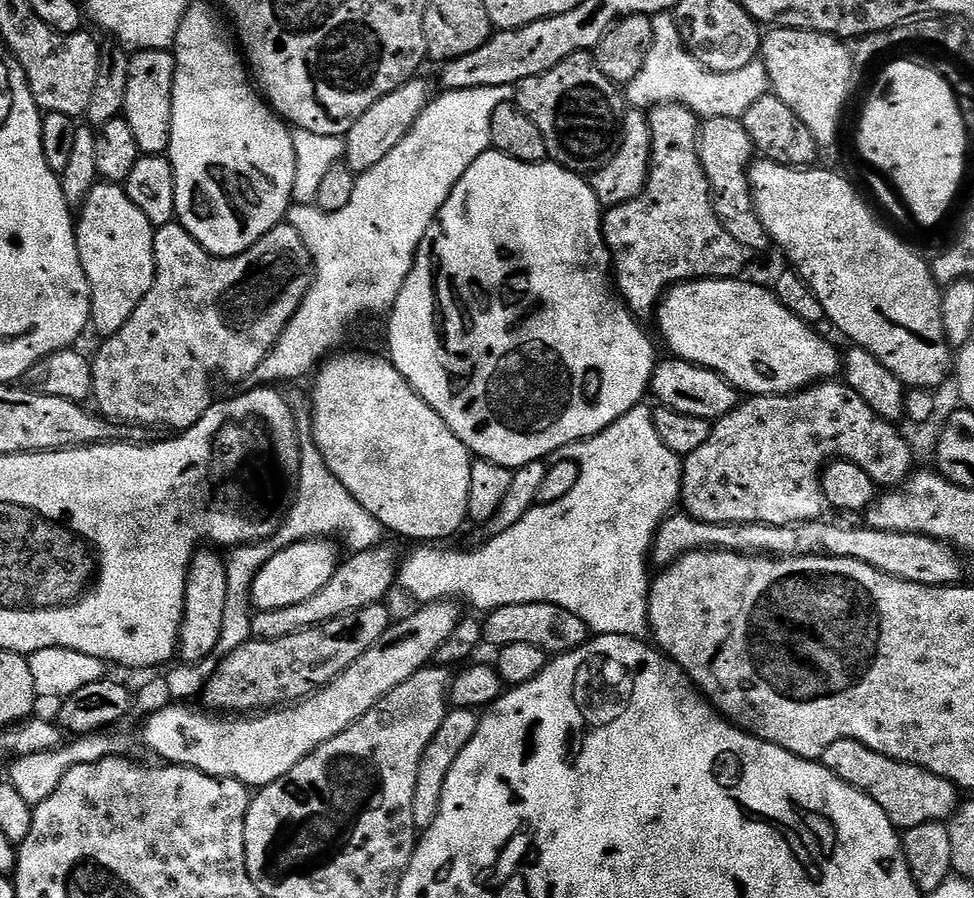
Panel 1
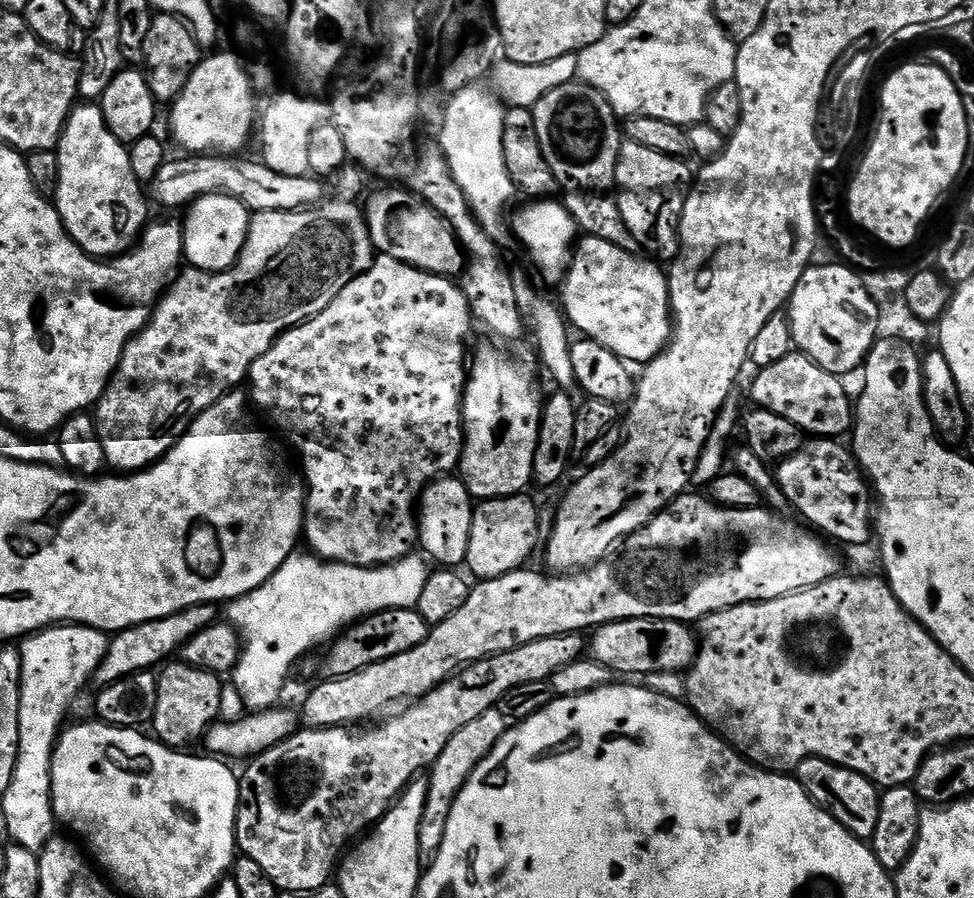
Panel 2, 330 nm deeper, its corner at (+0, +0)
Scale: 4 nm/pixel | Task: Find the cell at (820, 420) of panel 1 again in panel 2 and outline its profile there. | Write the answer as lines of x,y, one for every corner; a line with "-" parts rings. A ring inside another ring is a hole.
793,354
766,366
755,373
756,381
750,388
750,400
755,407
768,408
774,414
794,422
805,434
816,438
840,438
851,433
854,423
854,404
848,401
845,381
822,370
809,356

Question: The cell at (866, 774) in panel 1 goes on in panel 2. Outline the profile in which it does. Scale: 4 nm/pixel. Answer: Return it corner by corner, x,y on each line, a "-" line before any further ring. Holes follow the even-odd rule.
811,756
802,761
794,769
794,776
808,791
810,799
820,808
825,808
839,824
846,826
846,830
850,830
850,834
854,834
862,841
871,841
874,826
878,826
881,794
881,789
873,780
817,756

